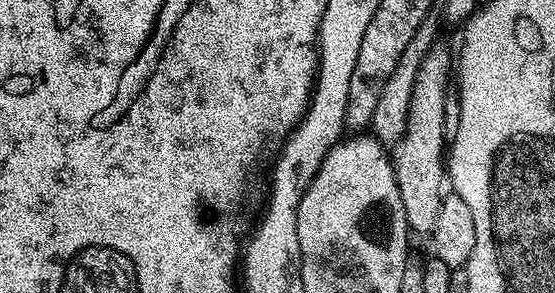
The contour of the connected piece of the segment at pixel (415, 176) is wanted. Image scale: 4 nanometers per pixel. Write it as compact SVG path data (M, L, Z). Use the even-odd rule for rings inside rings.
M441 45L431 46L429 53L423 55L421 69L417 69L417 81L413 81L413 97L407 110L407 128L403 139L393 151L395 164L395 180L401 197L401 205L405 205L405 217L412 236L430 236L431 230L437 225L437 213L441 209L441 201L445 194L445 101L449 94L449 86L453 83L453 51Z

